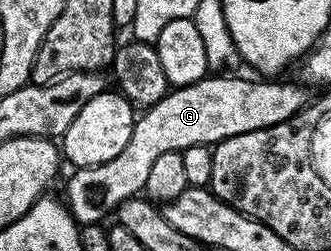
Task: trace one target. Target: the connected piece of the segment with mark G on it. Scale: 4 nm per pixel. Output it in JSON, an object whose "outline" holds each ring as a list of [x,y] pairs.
{"outline":[[[209,75],[198,83],[173,88],[158,103],[147,106],[135,118],[130,143],[101,165],[86,165],[75,170],[62,192],[63,200],[77,225],[99,225],[104,216],[115,214],[126,199],[143,194],[150,170],[160,156],[183,153],[186,147],[215,147],[220,141],[247,132],[274,127],[298,115],[310,103],[307,84],[299,80],[256,79],[247,81],[241,75]]]}

